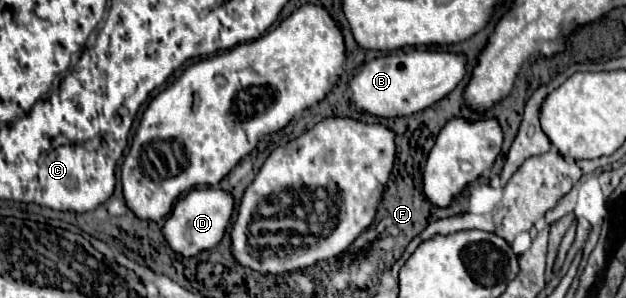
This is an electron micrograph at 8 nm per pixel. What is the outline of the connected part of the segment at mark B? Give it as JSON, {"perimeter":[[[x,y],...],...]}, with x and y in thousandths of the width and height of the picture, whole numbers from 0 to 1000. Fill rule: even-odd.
{"perimeter":[[[657,168],[583,208],[558,268],[558,349],[605,396],[663,383],[714,322],[743,248],[743,195],[717,174]]]}

